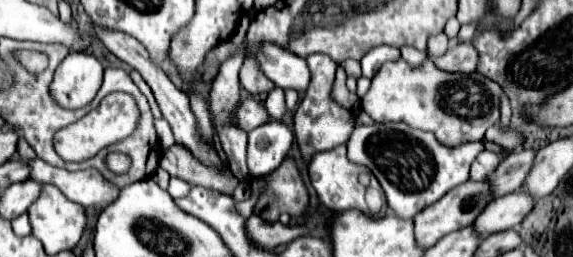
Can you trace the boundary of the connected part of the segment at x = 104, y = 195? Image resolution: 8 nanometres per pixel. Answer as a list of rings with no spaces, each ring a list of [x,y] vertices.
[[[33,158],[25,162],[31,170],[29,174],[31,180],[55,184],[71,202],[77,202],[81,206],[105,208],[119,198],[121,190],[115,184],[111,184],[107,178],[103,178],[101,172],[95,168],[69,172],[69,170],[51,166],[41,158]]]

